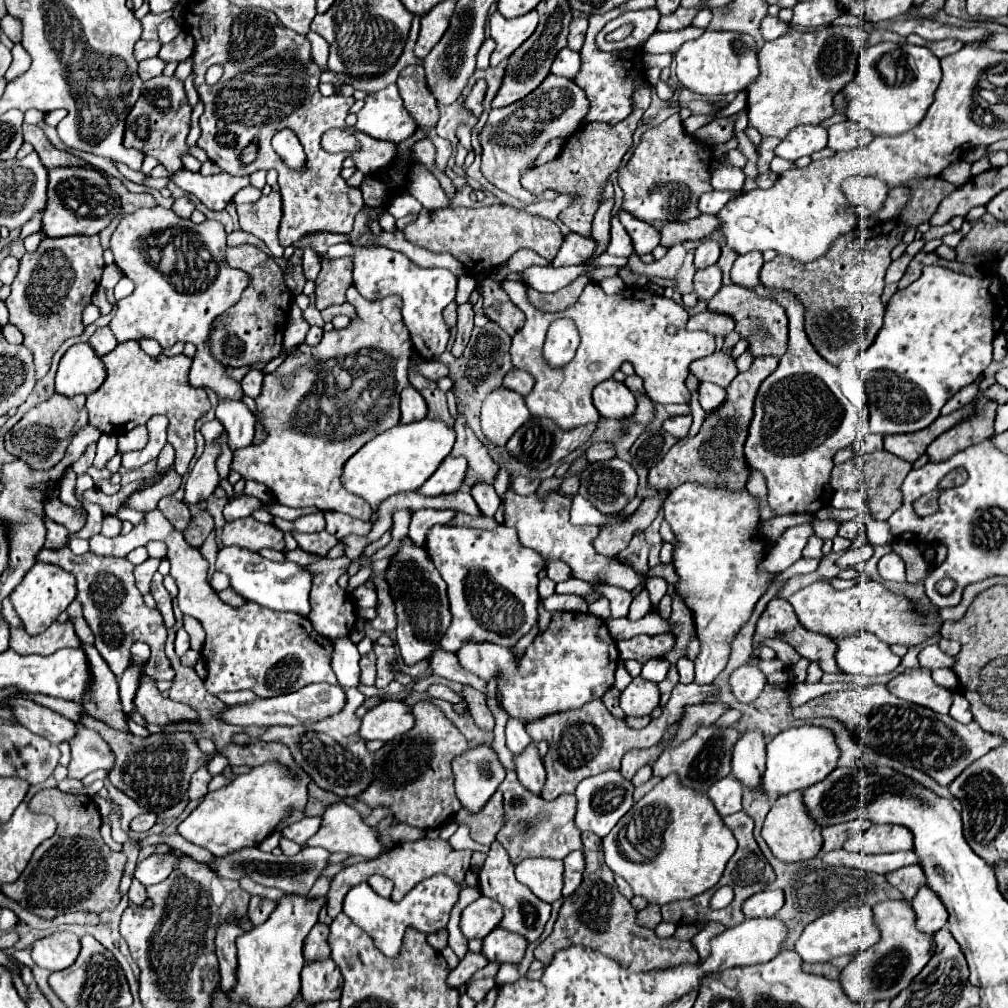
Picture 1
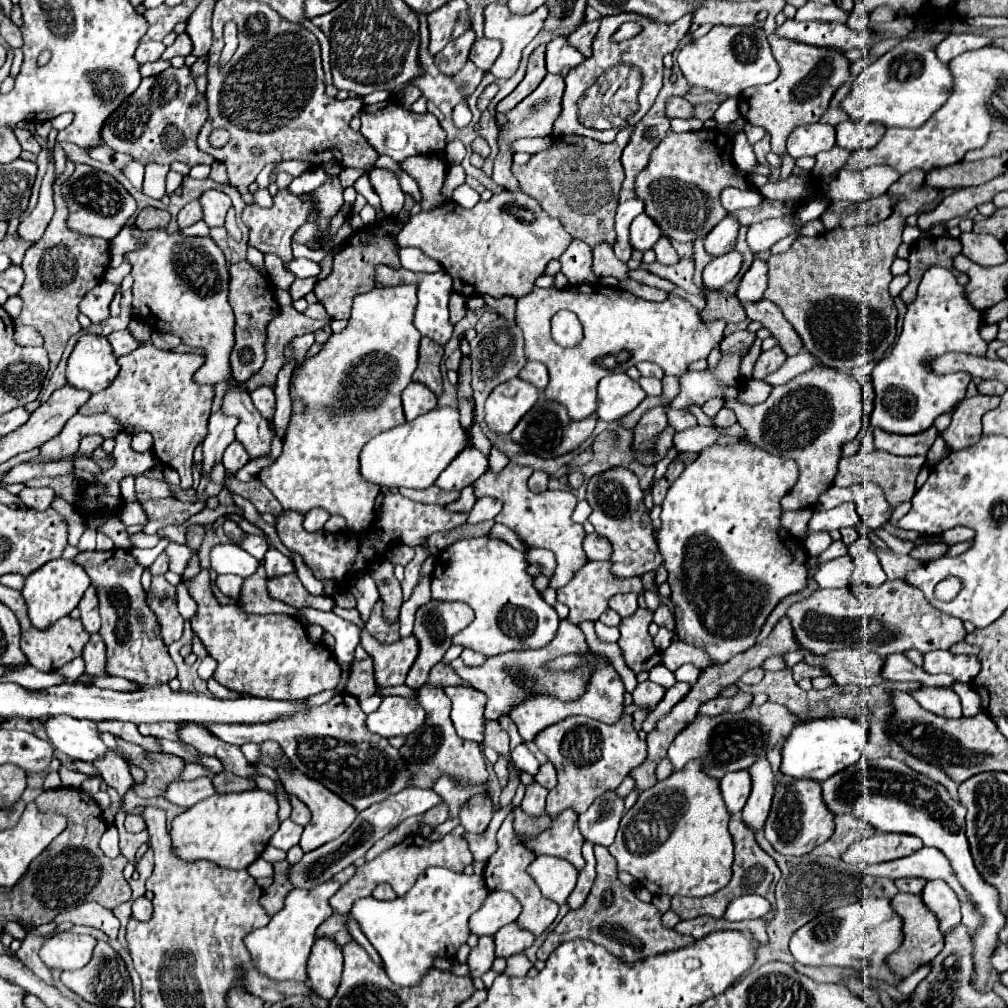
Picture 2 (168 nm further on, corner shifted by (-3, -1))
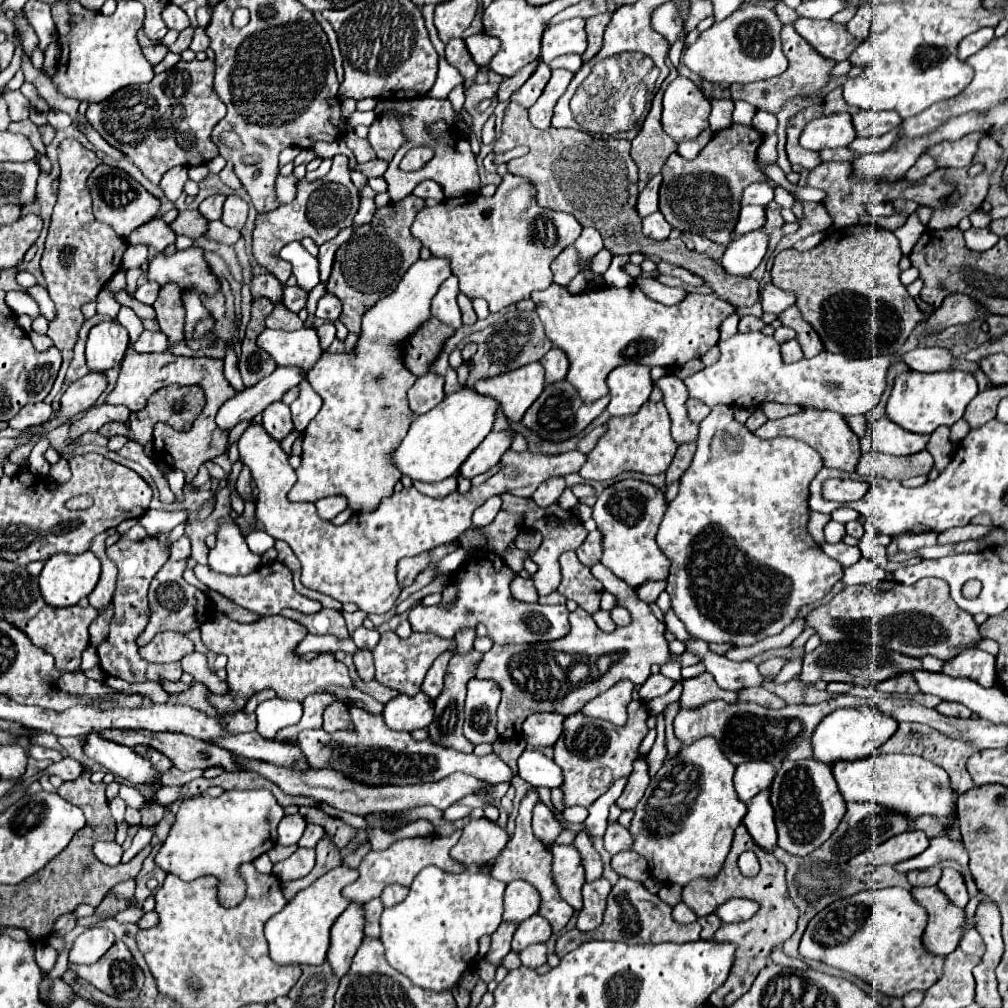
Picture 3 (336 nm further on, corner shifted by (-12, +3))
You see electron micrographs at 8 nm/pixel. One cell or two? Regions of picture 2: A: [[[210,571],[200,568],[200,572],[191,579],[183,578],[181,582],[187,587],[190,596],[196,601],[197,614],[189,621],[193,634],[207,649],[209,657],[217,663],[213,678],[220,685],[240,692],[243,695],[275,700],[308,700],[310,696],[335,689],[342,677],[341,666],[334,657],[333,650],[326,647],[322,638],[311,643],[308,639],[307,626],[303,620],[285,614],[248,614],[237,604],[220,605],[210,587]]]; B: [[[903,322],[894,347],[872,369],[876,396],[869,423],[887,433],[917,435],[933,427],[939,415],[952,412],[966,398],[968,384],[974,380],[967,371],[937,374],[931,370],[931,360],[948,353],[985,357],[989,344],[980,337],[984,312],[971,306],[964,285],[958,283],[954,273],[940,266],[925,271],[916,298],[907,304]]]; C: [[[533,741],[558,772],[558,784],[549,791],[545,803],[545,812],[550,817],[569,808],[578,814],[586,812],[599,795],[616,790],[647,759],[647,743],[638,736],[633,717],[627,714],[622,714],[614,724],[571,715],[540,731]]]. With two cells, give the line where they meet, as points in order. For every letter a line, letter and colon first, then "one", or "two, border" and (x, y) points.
A: one
B: one
C: one

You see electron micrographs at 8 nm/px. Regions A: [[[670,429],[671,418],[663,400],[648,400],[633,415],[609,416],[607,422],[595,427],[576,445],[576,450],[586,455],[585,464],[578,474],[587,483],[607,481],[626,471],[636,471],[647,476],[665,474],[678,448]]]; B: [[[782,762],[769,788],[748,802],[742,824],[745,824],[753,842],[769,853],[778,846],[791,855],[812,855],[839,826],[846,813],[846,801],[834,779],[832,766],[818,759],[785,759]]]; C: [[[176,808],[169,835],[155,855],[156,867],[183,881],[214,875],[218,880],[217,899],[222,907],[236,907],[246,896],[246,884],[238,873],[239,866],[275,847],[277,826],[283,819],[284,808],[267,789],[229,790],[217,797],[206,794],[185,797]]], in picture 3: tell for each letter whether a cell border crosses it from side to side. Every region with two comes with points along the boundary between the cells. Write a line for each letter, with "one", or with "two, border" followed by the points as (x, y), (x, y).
A: two, border (604, 423), (606, 429), (587, 455)
B: two, border (769, 788), (768, 799), (773, 812), (778, 845)
C: one

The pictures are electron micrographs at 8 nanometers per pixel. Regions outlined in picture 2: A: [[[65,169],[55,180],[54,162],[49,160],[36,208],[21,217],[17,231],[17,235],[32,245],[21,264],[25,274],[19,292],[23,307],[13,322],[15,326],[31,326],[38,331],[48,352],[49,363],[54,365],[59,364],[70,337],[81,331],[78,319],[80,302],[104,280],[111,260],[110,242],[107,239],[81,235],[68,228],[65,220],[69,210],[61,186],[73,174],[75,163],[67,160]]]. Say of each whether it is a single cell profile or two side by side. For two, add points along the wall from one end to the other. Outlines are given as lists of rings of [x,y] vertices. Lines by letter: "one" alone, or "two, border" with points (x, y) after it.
A: two, border (55, 180), (52, 184), (54, 209), (51, 218), (41, 236), (32, 244)

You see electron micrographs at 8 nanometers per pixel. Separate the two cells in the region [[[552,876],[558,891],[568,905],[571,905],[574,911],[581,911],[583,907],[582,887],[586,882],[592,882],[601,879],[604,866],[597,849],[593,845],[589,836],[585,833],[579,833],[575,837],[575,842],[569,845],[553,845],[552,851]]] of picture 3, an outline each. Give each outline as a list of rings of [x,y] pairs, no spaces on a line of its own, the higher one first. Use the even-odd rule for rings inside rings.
[[[579,833],[572,843],[581,855],[582,864],[586,873],[586,882],[592,882],[601,879],[604,866],[597,849],[593,845],[589,836],[585,833]]]
[[[553,845],[552,876],[558,891],[574,911],[581,911],[583,907],[582,887],[586,883],[586,873],[582,864],[581,855],[572,845]]]

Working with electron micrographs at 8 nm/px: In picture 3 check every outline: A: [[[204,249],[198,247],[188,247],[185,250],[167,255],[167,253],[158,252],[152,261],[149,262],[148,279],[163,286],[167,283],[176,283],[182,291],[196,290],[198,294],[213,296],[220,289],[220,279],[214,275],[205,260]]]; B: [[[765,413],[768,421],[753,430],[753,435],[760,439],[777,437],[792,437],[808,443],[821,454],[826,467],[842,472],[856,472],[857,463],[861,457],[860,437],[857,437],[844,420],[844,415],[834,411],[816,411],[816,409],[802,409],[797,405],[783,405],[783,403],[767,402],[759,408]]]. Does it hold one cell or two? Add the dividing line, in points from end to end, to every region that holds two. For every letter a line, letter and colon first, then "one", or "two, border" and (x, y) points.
A: one
B: two, border (802, 409), (795, 414), (768, 420)

